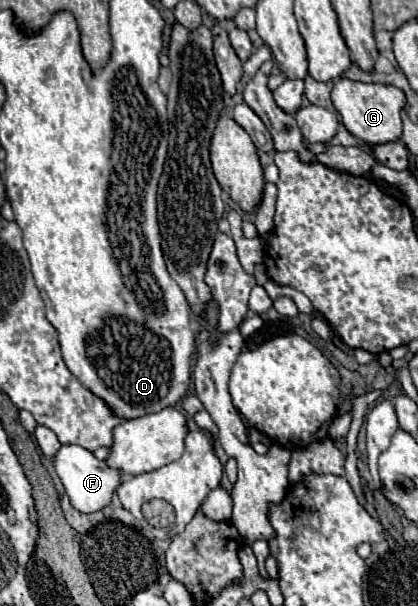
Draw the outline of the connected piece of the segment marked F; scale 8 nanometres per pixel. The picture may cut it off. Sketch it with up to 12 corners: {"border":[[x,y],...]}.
{"border":[[79,445],[53,465],[73,509],[109,507],[121,471]]}

